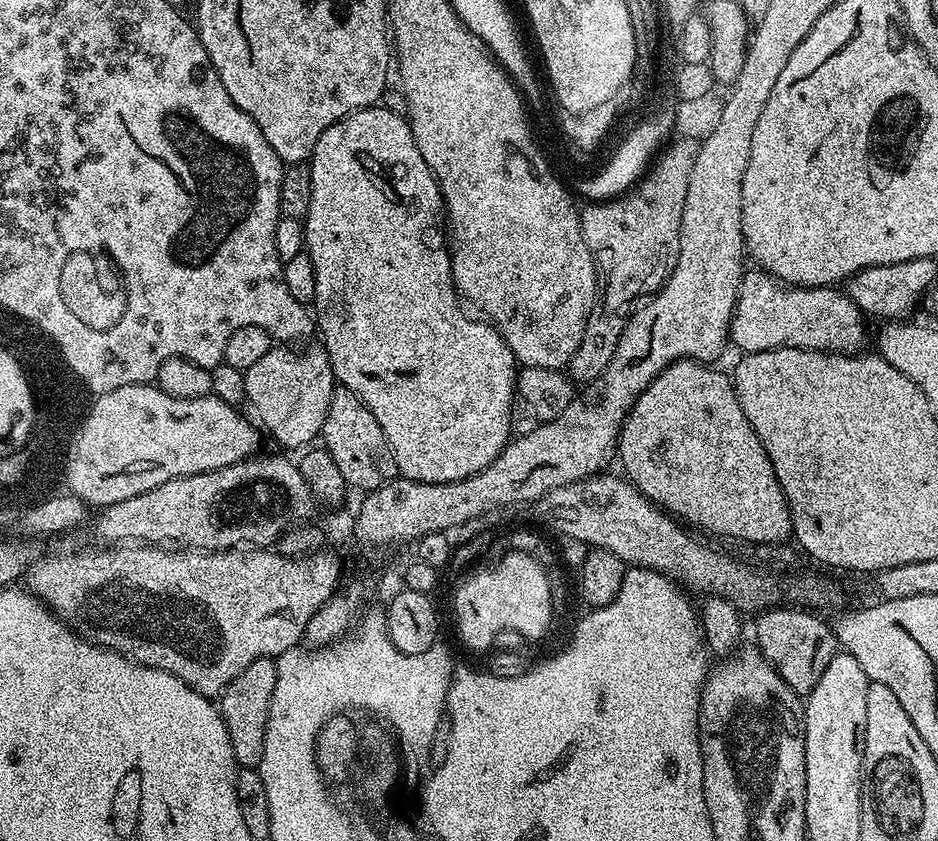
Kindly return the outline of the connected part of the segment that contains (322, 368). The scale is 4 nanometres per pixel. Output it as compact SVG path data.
M274 346L259 362L254 362L254 366L243 369L244 397L249 405L252 403L257 416L255 419L259 421L267 435L269 432L284 448L303 449L315 441L312 440L315 436L317 439L323 433L326 414L332 402L332 390L337 387L337 383L323 347L308 348L305 352L295 352L292 348L295 347Z

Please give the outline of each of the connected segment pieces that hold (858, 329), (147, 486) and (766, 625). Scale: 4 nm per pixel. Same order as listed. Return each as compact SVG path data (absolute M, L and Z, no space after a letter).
M763 270L745 271L744 279L740 282L740 289L738 290L738 298L736 299L736 309L732 315L732 330L730 333L730 340L733 345L737 344L741 349L741 353L747 354L750 352L765 352L771 348L808 348L812 352L843 352L845 354L856 354L861 351L860 348L864 344L864 323L866 317L860 311L859 306L850 299L845 291L839 287L829 286L827 288L798 288L789 286L783 282L778 282L776 277Z
M158 386L153 390L148 388L118 390L100 400L86 428L78 436L70 456L70 484L67 489L86 504L105 508L125 501L126 498L136 497L174 478L202 474L247 460L261 451L262 432L240 411L239 407L227 404L225 400L211 394L182 398L166 394Z
M792 606L796 608L784 607L769 608L768 611L772 616L764 610L755 617L754 624L760 628L760 631L754 634L754 644L757 648L764 644L764 647L759 649L760 653L772 663L773 668L780 664L775 669L776 673L782 679L788 676L785 680L786 686L790 686L790 690L794 691L800 688L796 695L804 698L808 696L804 688L809 688L811 692L814 690L827 666L838 653L836 633L829 621L827 624L822 617L815 616L812 610L805 610L800 606Z

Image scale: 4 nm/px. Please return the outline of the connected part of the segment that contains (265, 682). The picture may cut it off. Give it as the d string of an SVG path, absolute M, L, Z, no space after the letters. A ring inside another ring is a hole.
M265 658L250 662L234 682L230 682L218 697L220 716L226 722L230 734L230 746L234 746L234 758L237 765L256 768L264 757L264 747L269 738L266 734L270 702L274 698L274 684L277 681L275 659Z

